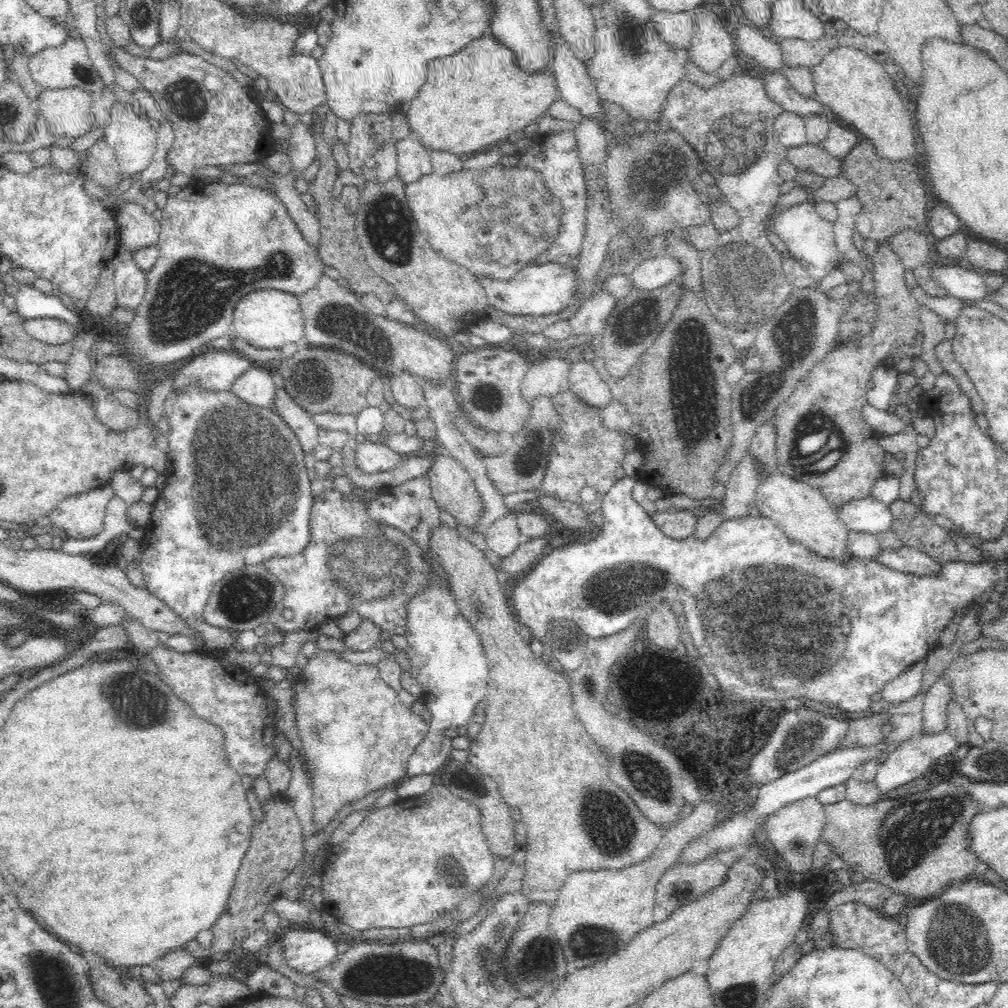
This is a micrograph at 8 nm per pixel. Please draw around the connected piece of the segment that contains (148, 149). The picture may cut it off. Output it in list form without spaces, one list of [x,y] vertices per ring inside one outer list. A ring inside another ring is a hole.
[[[116,102],[111,106],[110,118],[105,125],[105,142],[109,146],[115,156],[120,156],[120,162],[124,162],[124,166],[128,162],[134,164],[134,172],[144,170],[156,152],[157,132],[152,129],[149,123],[149,116],[142,111],[142,115],[136,115],[131,106],[122,106],[122,103]]]

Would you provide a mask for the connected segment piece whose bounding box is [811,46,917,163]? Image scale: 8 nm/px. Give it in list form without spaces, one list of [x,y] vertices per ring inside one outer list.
[[[838,46],[832,48],[811,70],[816,98],[829,108],[832,118],[856,130],[864,139],[870,141],[876,147],[878,156],[890,163],[898,163],[916,154],[916,120],[900,98],[898,89],[894,87],[888,61],[873,59],[860,49]]]

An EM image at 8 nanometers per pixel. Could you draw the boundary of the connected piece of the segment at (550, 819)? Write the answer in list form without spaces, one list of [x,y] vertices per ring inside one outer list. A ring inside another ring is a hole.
[[[440,523],[436,529],[431,532],[431,539],[429,540],[429,548],[433,552],[433,556],[440,563],[443,564],[442,568],[445,570],[451,593],[455,601],[460,605],[461,613],[468,617],[470,624],[474,627],[474,631],[480,635],[482,647],[484,647],[484,654],[488,662],[488,694],[484,698],[486,707],[484,716],[486,716],[484,724],[481,724],[481,731],[478,736],[472,740],[471,745],[468,747],[467,753],[470,762],[481,772],[491,776],[497,783],[500,789],[500,794],[506,804],[512,808],[516,806],[520,810],[521,821],[527,827],[526,843],[528,844],[528,852],[523,858],[525,874],[523,880],[523,887],[521,893],[530,902],[540,902],[550,904],[552,908],[556,906],[559,898],[559,890],[562,888],[565,880],[572,874],[572,872],[582,872],[582,870],[612,870],[612,868],[627,868],[636,864],[640,864],[647,860],[656,851],[660,840],[664,836],[663,830],[654,824],[647,816],[640,812],[638,805],[626,794],[622,792],[616,784],[610,784],[608,778],[608,770],[606,770],[606,758],[600,752],[600,748],[594,744],[594,740],[590,738],[590,734],[584,730],[582,722],[578,720],[578,716],[572,710],[572,690],[568,686],[570,682],[560,673],[544,664],[541,658],[536,658],[534,653],[531,652],[527,639],[522,637],[518,631],[521,625],[514,617],[514,609],[512,603],[506,598],[505,585],[500,585],[496,579],[496,567],[492,566],[490,561],[484,555],[484,552],[476,547],[473,543],[466,541],[464,537],[458,534],[454,527],[448,527],[446,523]]]

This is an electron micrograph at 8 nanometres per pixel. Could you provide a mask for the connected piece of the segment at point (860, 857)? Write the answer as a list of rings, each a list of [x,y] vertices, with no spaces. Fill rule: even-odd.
[[[968,778],[940,780],[928,790],[898,799],[883,797],[871,805],[855,805],[846,798],[836,804],[824,805],[822,841],[836,849],[836,858],[844,859],[854,867],[852,872],[859,872],[864,880],[887,886],[892,894],[904,895],[908,901],[907,907],[916,906],[938,896],[950,884],[974,876],[979,861],[976,854],[968,851],[969,822],[985,807],[968,794],[967,788],[971,787],[972,781]]]

